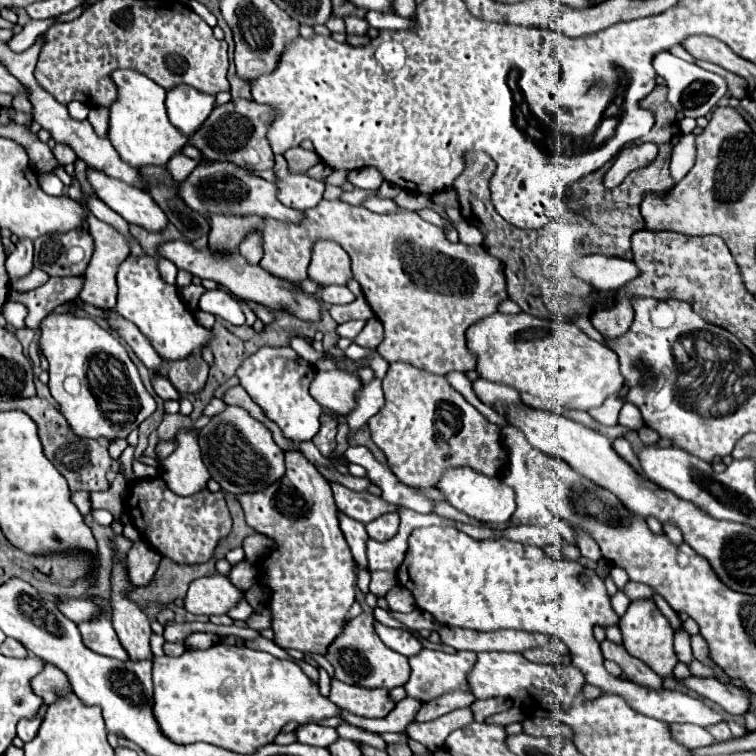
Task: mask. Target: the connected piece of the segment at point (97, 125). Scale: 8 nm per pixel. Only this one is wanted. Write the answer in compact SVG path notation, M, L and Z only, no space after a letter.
M90 108L88 122L92 124L94 132L102 138L108 136L108 108Z

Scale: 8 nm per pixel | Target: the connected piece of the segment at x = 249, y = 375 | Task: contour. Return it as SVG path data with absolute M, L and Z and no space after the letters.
M266 346L260 348L256 354L248 356L236 370L236 376L240 378L240 384L252 396L252 400L256 400L256 404L262 406L266 416L282 428L284 436L294 442L302 442L312 440L312 436L320 428L318 418L322 414L322 408L320 404L316 404L316 400L312 400L308 392L310 380L314 380L316 372L318 370L314 368L314 364L298 356L292 348Z

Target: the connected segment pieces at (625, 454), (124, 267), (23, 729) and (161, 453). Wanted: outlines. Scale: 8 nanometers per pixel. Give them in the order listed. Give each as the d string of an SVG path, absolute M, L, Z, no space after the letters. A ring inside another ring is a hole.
M624 436L614 438L614 440L612 440L612 448L614 448L624 460L628 460L628 464L630 464L632 468L636 468L636 470L640 472L640 462L636 460L636 454L634 454L634 450L632 450L632 444L630 444Z
M128 256L118 268L118 304L116 310L130 322L134 322L140 332L150 340L152 348L156 348L158 356L164 360L182 360L188 358L194 350L206 348L214 332L212 328L204 328L196 322L196 318L186 310L184 302L176 286L170 286L162 280L156 268L156 260L152 256L134 258Z
M34 716L30 720L20 720L18 722L18 736L20 736L20 740L22 742L30 742L36 736L36 732L38 732L40 722L42 722L40 716Z
M160 440L160 444L156 446L158 464L162 464L162 460L166 460L174 448L176 448L176 442L174 442L174 440Z

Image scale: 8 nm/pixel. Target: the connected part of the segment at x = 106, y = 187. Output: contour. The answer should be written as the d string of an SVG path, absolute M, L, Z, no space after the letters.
M94 168L88 170L88 180L98 198L130 224L138 224L150 232L162 232L168 226L168 216L152 196L148 196L148 192L108 178Z

